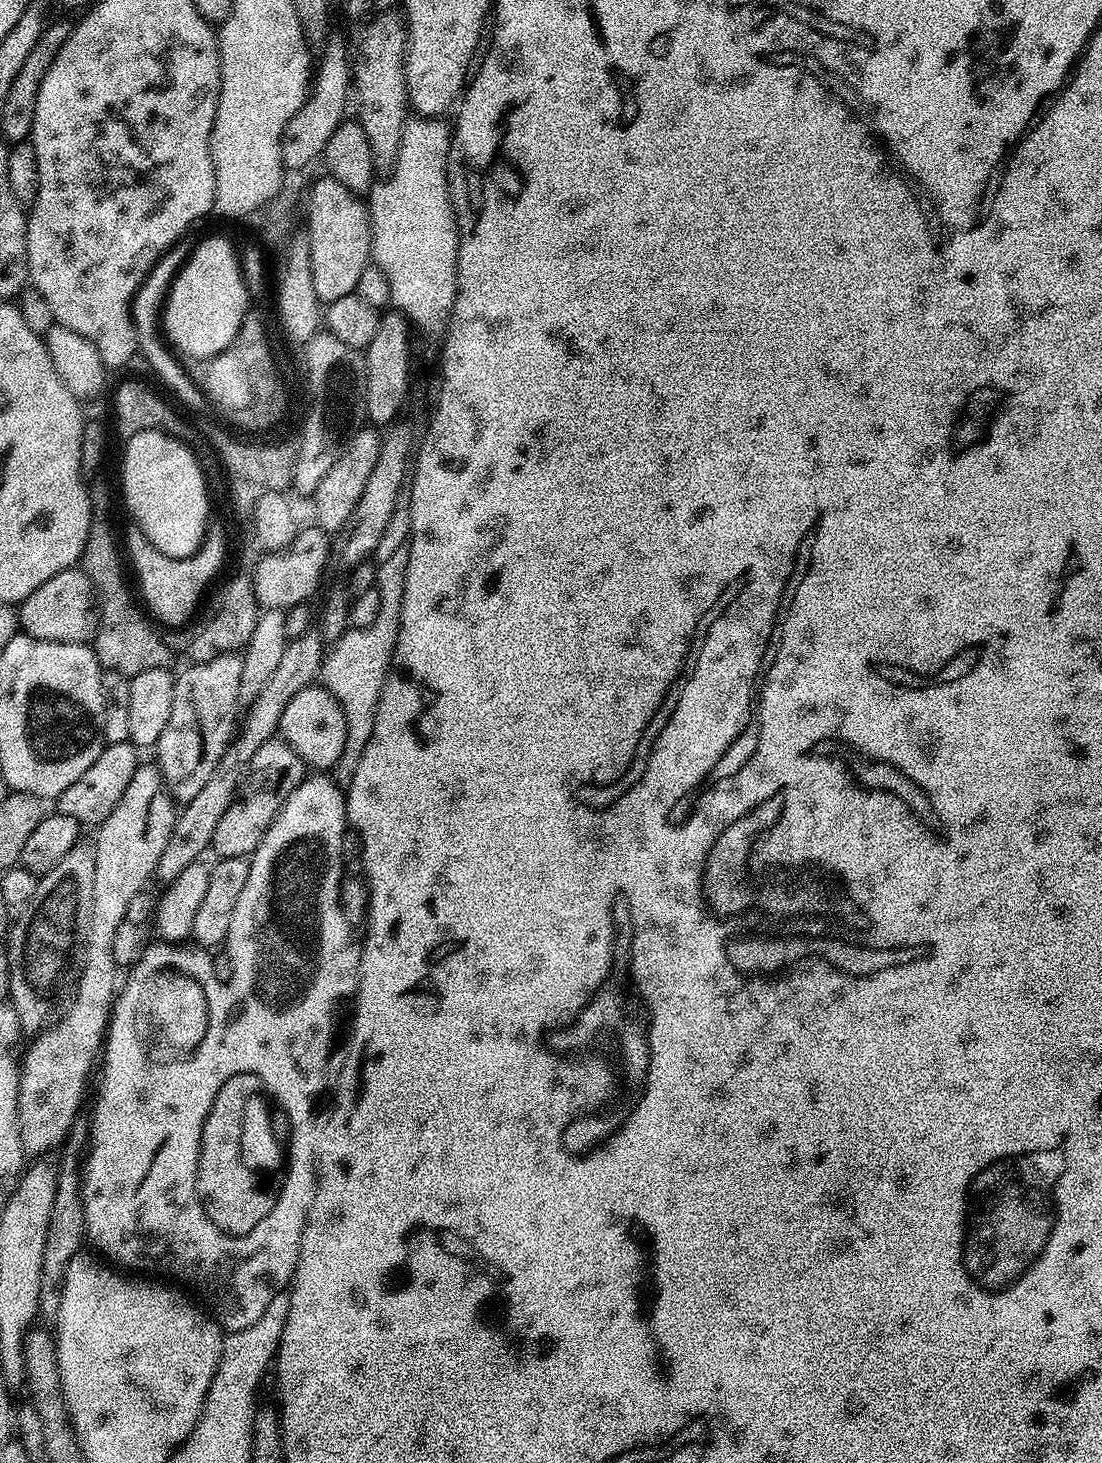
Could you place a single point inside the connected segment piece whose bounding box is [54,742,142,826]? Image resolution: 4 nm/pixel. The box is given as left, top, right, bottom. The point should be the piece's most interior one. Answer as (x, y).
(89, 800)

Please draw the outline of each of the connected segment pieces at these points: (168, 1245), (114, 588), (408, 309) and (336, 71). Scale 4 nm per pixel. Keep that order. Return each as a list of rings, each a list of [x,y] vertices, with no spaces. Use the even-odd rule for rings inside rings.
[[[312,774],[288,795],[282,810],[278,810],[276,820],[270,824],[262,842],[248,860],[250,878],[246,878],[246,886],[242,886],[242,894],[238,894],[238,902],[234,906],[234,918],[230,918],[230,930],[226,941],[226,953],[233,963],[233,976],[230,980],[224,983],[215,978],[212,956],[199,946],[184,948],[188,946],[167,942],[155,942],[156,944],[150,945],[149,948],[147,945],[141,951],[139,960],[127,973],[128,981],[125,984],[123,981],[119,985],[116,998],[112,1002],[112,1017],[108,1020],[106,1039],[102,1045],[104,1077],[100,1080],[100,1089],[97,1090],[96,1101],[92,1104],[88,1150],[82,1169],[86,1214],[84,1230],[87,1239],[101,1257],[107,1258],[121,1269],[137,1268],[140,1271],[137,1273],[140,1274],[161,1272],[164,1276],[173,1276],[177,1280],[175,1281],[177,1285],[185,1284],[180,1286],[189,1293],[197,1292],[205,1300],[203,1303],[210,1309],[211,1315],[225,1333],[246,1330],[246,1326],[254,1326],[254,1322],[262,1318],[266,1306],[270,1306],[274,1294],[285,1291],[291,1285],[292,1275],[296,1272],[302,1234],[304,1227],[308,1225],[308,1211],[316,1193],[310,1164],[314,1160],[313,1149],[318,1140],[318,1128],[311,1124],[311,1120],[316,1116],[316,1099],[319,1098],[320,1091],[326,1084],[324,1052],[328,1052],[328,1026],[332,1020],[331,1010],[337,999],[342,994],[350,994],[350,990],[356,988],[361,950],[358,940],[352,937],[353,925],[348,924],[343,916],[343,906],[340,904],[340,884],[346,877],[344,836],[346,840],[346,833],[350,828],[348,811],[344,805],[345,799],[345,789],[331,775]],[[252,1068],[258,1074],[262,1074],[262,1078],[270,1084],[270,1088],[278,1094],[278,1098],[282,1098],[282,1104],[286,1106],[286,1114],[290,1114],[290,1122],[296,1122],[298,1132],[296,1132],[294,1152],[288,1152],[288,1160],[284,1160],[283,1148],[281,1152],[262,1152],[260,1162],[252,1162]],[[252,1174],[258,1176],[262,1184],[268,1184],[268,1188],[274,1188],[274,1196],[260,1194],[258,1190],[254,1190]],[[264,1220],[268,1220],[268,1224],[274,1226],[272,1228],[274,1236],[270,1238],[268,1244],[256,1244],[260,1238],[264,1238],[264,1234],[252,1236],[252,1224],[256,1222],[256,1226],[260,1226],[264,1224]]]
[[[93,487],[90,495],[92,525],[79,567],[90,578],[93,593],[98,601],[98,623],[94,637],[96,660],[101,669],[117,672],[129,678],[142,674],[142,670],[171,669],[173,667],[171,646],[152,629],[153,621],[142,611],[133,589],[131,592],[124,585],[126,564],[122,559],[121,545],[118,543],[118,532],[116,536],[115,530],[112,529],[112,504],[108,501],[107,494],[100,488]]]
[[[412,118],[404,125],[402,130],[402,146],[398,146],[398,158],[394,162],[394,166],[387,173],[388,176],[377,179],[372,185],[371,192],[366,196],[366,207],[368,210],[368,219],[372,221],[372,254],[371,263],[378,266],[378,270],[382,270],[382,274],[386,274],[386,282],[390,285],[391,307],[405,315],[413,324],[413,327],[420,328],[426,334],[439,335],[448,323],[449,317],[452,315],[454,298],[457,296],[457,278],[456,267],[458,266],[458,242],[460,241],[460,231],[456,225],[456,211],[452,209],[452,195],[448,192],[448,155],[450,154],[450,146],[452,145],[453,129],[444,125],[445,121],[440,118]]]
[[[329,35],[327,39],[324,41],[323,48],[320,49],[318,53],[318,61],[315,63],[314,66],[314,81],[310,86],[310,91],[308,96],[304,99],[304,104],[298,110],[298,114],[294,114],[294,118],[290,118],[290,122],[286,122],[286,126],[284,127],[284,133],[282,134],[282,138],[280,139],[280,149],[282,150],[282,162],[284,163],[285,169],[292,170],[292,168],[304,168],[307,164],[312,164],[321,159],[323,157],[324,151],[326,150],[326,142],[330,142],[330,134],[334,134],[334,130],[338,130],[338,126],[344,123],[346,119],[346,113],[344,111],[348,108],[348,100],[350,104],[350,97],[353,95],[354,92],[354,64],[353,61],[350,59],[350,48],[344,45],[344,40],[340,36],[332,36]]]

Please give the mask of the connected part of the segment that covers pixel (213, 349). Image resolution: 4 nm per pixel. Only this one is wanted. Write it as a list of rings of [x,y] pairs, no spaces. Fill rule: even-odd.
[[[208,236],[197,248],[193,247],[189,251],[184,267],[176,273],[176,279],[168,289],[166,303],[162,309],[162,328],[177,353],[189,352],[194,358],[193,361],[203,362],[211,356],[217,356],[222,350],[226,350],[226,346],[230,346],[230,342],[234,342],[244,315],[249,311],[250,297],[240,269],[238,248],[224,236]]]

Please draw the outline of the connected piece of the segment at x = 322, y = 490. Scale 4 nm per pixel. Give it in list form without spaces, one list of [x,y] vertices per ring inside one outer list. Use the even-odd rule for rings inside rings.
[[[364,426],[352,433],[345,443],[340,456],[326,470],[326,478],[318,482],[310,503],[316,507],[315,523],[329,534],[349,527],[357,502],[362,498],[362,490],[366,490],[366,482],[370,482],[370,474],[374,474],[374,465],[378,462],[382,436],[375,427]],[[377,432],[377,433],[376,433]]]

